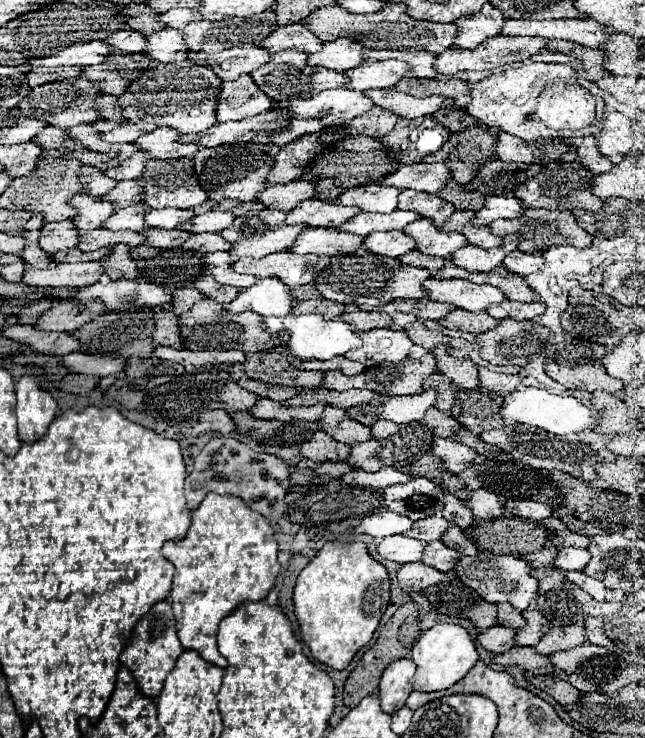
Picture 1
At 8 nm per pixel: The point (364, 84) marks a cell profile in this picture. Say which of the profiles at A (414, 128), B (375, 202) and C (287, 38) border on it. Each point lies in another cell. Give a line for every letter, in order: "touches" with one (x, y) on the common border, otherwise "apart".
A: apart
B: apart
C: apart

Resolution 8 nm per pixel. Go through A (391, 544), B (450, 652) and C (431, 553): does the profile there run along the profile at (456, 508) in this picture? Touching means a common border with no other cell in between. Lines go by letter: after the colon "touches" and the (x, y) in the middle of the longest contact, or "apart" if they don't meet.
A: apart
B: apart
C: apart

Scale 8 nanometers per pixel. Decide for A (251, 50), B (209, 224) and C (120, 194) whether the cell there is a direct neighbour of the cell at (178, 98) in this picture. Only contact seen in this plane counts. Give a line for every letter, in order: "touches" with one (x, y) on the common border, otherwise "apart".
A: touches (207, 67)
B: apart
C: apart

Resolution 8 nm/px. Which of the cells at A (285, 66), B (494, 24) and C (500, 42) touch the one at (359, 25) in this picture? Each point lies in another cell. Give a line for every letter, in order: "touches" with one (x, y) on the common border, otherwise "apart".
A: apart
B: touches (455, 34)
C: touches (443, 50)

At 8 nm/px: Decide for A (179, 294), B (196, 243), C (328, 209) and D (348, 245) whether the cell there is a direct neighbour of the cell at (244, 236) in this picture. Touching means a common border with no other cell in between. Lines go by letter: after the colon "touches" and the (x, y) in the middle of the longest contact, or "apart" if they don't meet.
A: apart
B: touches (226, 241)
C: touches (293, 224)
D: touches (295, 238)

